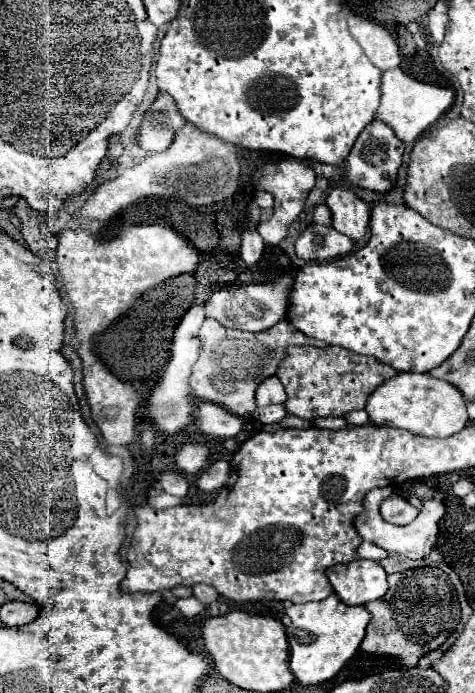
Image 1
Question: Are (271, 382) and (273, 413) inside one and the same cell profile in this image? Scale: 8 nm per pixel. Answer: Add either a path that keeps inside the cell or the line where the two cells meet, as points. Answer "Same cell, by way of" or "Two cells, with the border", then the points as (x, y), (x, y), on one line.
Two cells, with the border (257, 407), (267, 407), (268, 405), (284, 404)

